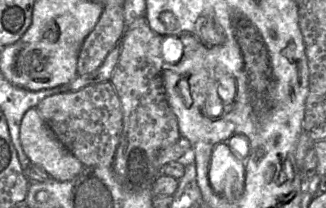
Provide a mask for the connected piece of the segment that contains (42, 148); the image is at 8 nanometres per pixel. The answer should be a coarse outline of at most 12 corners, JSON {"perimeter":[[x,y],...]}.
{"perimeter":[[36,108],[19,137],[32,164],[69,181],[84,165],[55,136]]}

